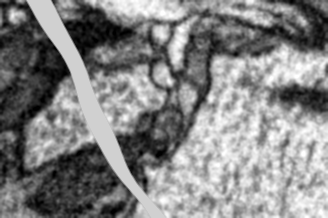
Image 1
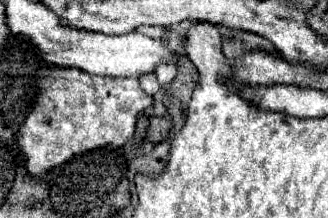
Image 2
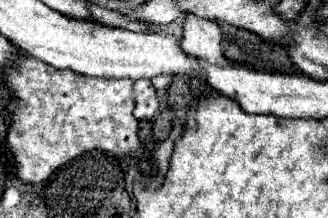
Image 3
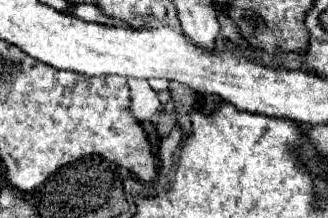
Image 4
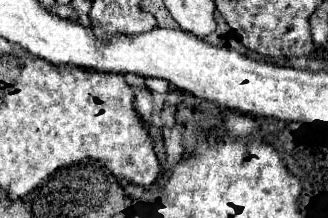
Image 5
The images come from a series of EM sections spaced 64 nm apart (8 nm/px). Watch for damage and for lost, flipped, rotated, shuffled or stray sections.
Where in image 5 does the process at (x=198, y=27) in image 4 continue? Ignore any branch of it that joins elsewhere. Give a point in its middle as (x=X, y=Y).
(x=191, y=5)

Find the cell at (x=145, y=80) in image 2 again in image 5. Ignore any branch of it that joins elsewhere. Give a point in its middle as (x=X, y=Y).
(x=143, y=96)

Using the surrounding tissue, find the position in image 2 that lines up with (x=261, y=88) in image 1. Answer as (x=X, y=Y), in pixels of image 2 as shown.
(x=250, y=92)

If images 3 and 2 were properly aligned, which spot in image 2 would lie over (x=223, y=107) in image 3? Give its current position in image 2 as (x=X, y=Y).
(x=223, y=107)

